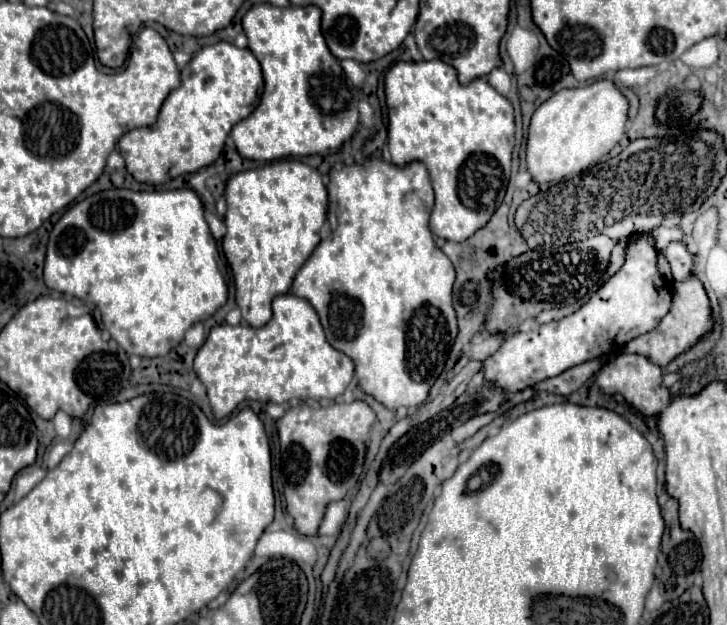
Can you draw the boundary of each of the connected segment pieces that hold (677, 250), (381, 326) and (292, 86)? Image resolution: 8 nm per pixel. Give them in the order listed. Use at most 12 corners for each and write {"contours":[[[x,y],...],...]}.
{"contours":[[[671,242],[661,254],[673,280],[691,276],[693,256],[681,242]],[[425,164],[329,170],[299,268],[363,392],[419,406],[457,336]],[[253,4],[241,20],[265,88],[231,128],[243,158],[331,154],[359,90],[321,10]]]}

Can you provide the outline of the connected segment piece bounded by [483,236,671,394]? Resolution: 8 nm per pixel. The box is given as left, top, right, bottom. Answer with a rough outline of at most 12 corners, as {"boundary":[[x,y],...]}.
{"boundary":[[645,236],[579,310],[505,336],[507,394],[653,330],[671,292]]}

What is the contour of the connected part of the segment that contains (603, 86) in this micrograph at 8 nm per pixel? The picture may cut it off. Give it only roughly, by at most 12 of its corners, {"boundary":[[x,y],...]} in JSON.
{"boundary":[[611,80],[545,100],[527,134],[539,184],[579,176],[623,138]]}

